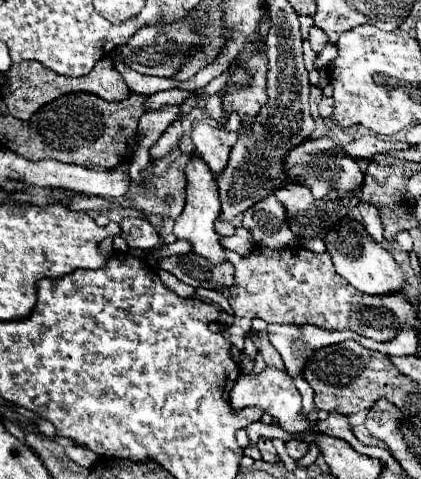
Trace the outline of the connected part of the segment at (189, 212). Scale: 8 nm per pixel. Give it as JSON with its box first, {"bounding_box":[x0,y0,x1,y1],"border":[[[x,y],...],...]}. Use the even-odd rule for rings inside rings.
{"bounding_box":[174,155,226,265],"border":[[[194,155],[188,161],[188,165],[184,167],[184,175],[186,175],[186,205],[184,205],[182,215],[176,219],[174,235],[176,235],[176,239],[188,241],[192,251],[206,257],[210,263],[222,265],[222,263],[226,263],[226,257],[224,257],[226,249],[220,245],[218,233],[214,229],[214,221],[220,215],[220,199],[216,195],[216,177],[212,175],[212,171],[204,163],[204,159],[200,159],[198,155]]]}

